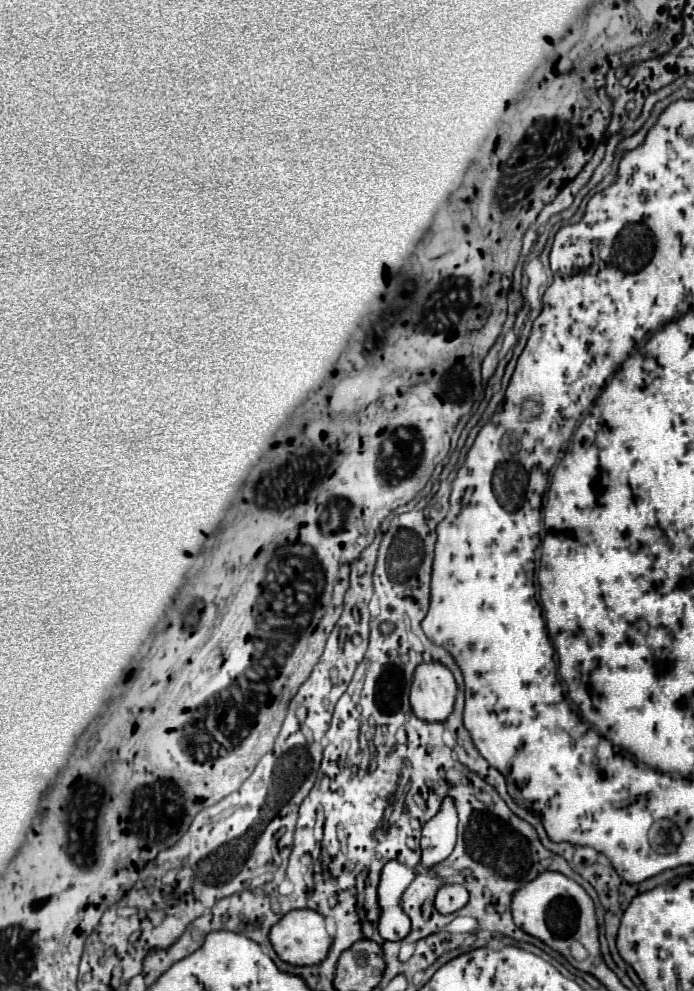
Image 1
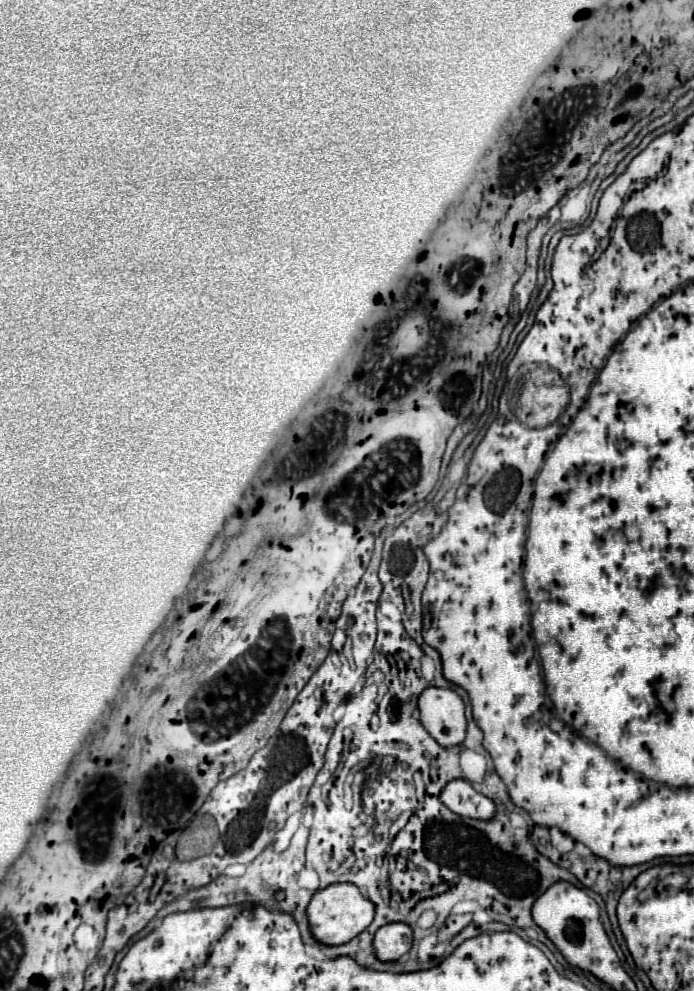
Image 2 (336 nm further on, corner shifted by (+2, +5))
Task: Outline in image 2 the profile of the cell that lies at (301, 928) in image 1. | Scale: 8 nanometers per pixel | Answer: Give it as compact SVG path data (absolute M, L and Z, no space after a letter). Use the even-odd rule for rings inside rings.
M335 883L319 889L307 907L307 919L311 935L323 945L343 945L357 937L373 921L373 903L365 899L361 889L351 883Z

